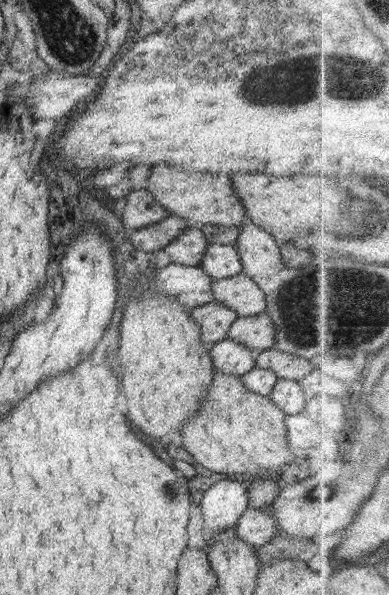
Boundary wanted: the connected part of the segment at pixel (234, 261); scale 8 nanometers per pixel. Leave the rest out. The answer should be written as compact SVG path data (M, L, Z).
M209 243L200 261L200 268L212 279L221 280L242 272L242 262L233 245Z

